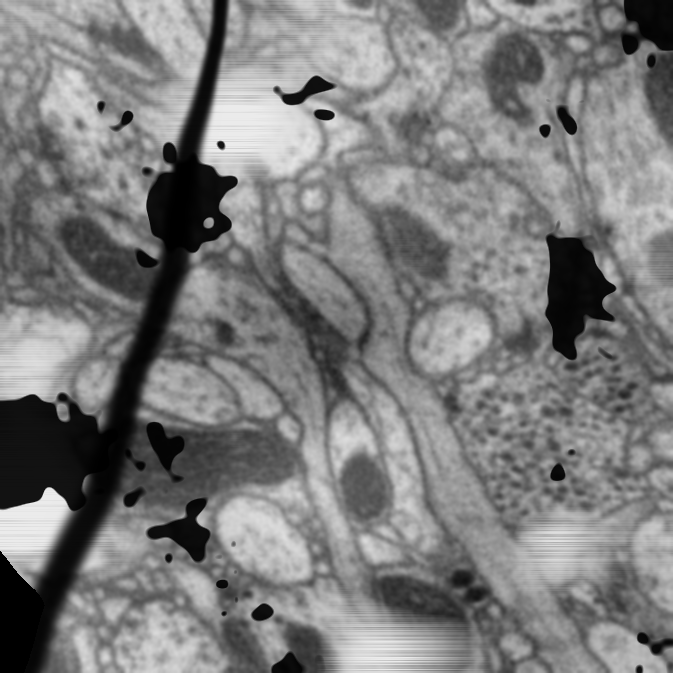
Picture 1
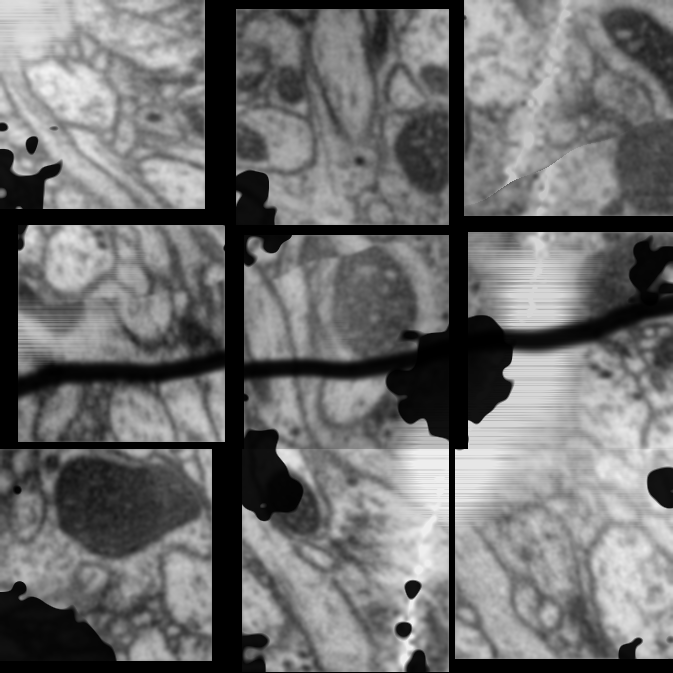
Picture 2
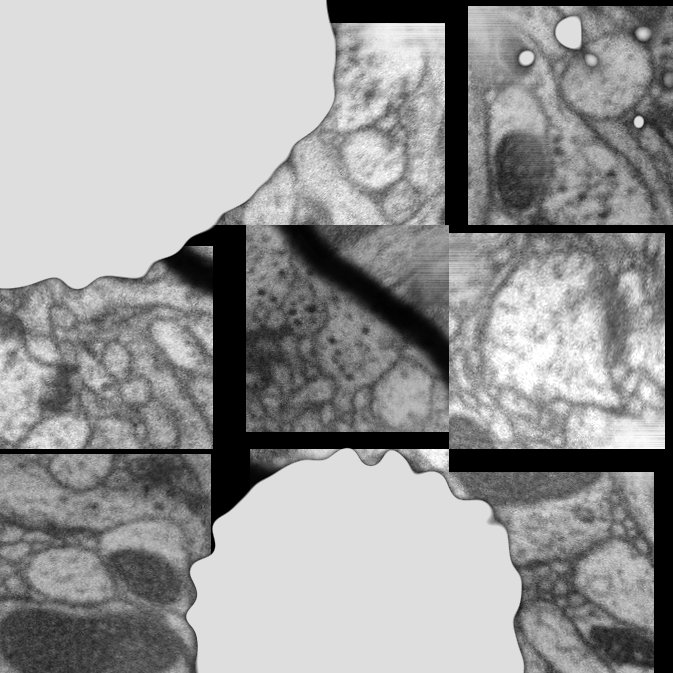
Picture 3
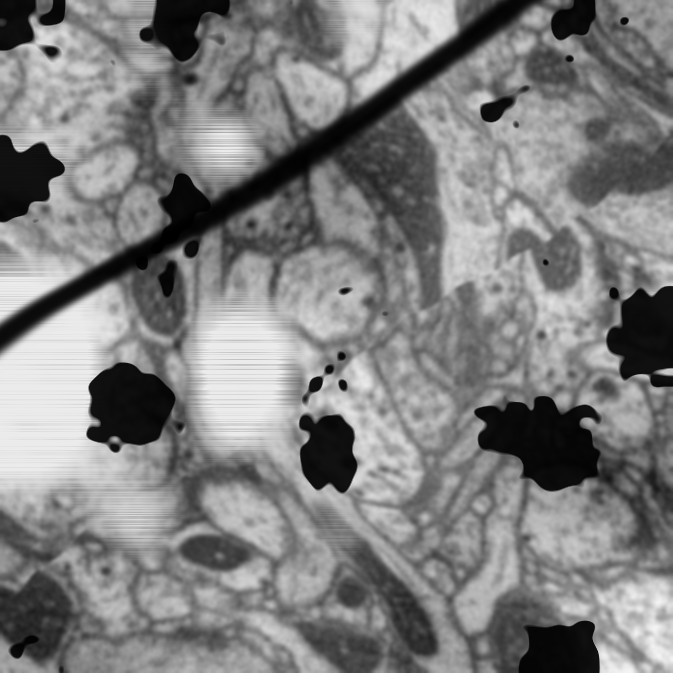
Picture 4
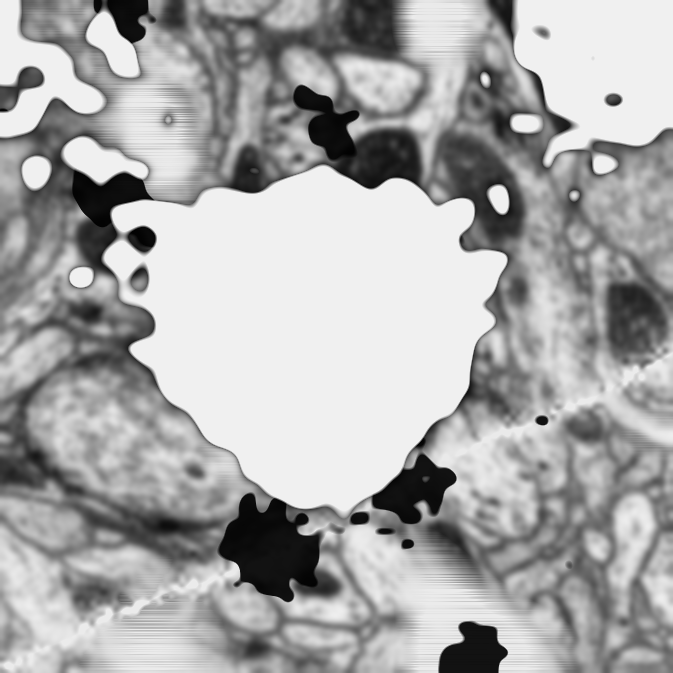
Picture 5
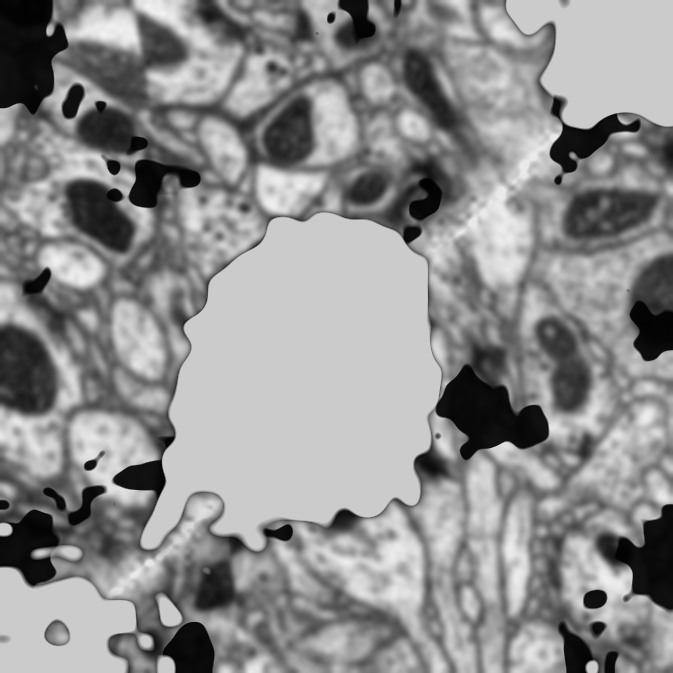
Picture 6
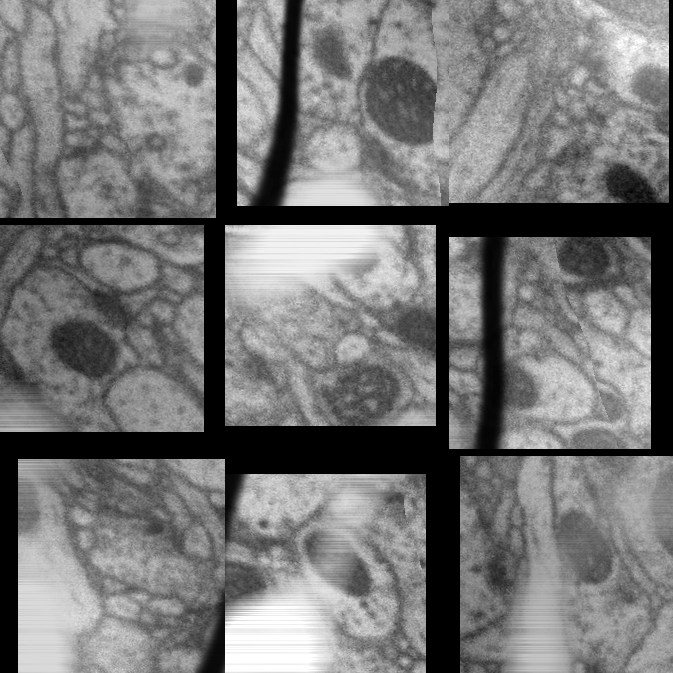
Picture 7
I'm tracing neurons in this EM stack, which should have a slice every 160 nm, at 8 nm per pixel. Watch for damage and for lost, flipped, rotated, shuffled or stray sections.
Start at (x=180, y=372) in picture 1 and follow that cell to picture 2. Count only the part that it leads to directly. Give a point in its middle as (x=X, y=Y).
(x=147, y=431)

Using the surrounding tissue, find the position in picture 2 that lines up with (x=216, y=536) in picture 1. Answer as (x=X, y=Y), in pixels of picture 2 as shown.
(x=152, y=577)

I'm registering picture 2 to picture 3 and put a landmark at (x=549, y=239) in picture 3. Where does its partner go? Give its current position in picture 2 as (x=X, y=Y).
(x=601, y=522)

